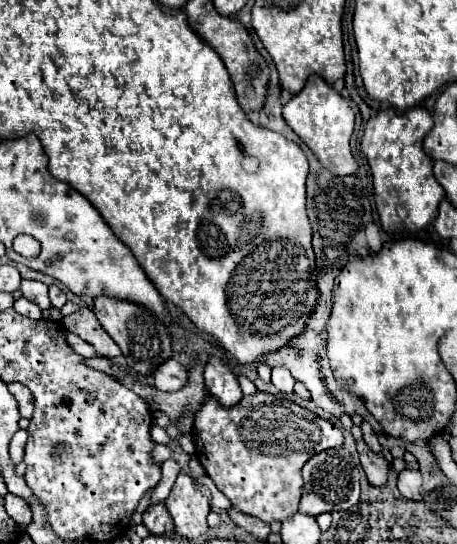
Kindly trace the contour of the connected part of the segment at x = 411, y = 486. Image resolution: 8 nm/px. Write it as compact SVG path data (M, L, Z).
M401 471L399 473L399 483L397 483L401 495L405 499L411 499L411 501L421 501L421 493L423 493L423 477L419 471Z

